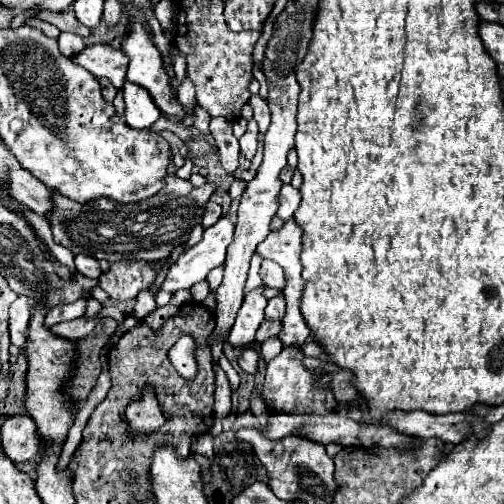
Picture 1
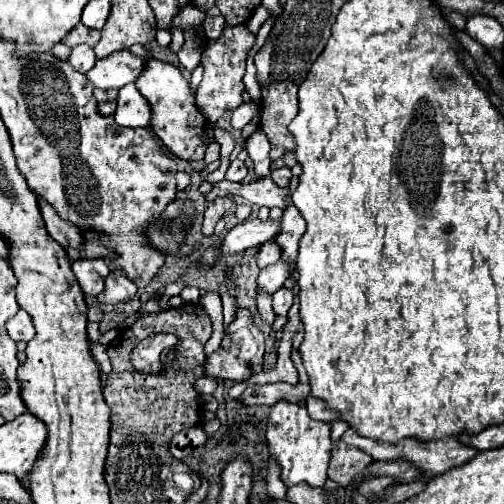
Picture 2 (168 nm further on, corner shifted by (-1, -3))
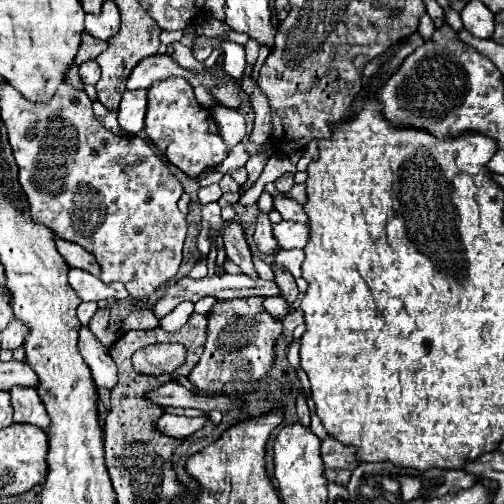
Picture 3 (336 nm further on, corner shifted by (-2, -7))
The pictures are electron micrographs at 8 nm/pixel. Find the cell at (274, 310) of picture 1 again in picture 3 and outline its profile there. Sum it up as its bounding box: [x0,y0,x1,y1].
[271,268,299,304]

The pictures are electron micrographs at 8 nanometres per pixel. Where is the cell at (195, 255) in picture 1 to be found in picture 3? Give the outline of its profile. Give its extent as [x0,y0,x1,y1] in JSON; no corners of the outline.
[273,222,309,250]

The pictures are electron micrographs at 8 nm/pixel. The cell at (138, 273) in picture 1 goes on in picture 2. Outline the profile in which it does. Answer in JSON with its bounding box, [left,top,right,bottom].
[98,274,138,304]

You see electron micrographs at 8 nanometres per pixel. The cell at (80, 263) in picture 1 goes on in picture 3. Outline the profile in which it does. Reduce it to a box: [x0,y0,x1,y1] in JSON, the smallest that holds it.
[69,268,129,302]

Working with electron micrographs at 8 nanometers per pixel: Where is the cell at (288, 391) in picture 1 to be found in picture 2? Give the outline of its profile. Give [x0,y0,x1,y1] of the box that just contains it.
[266,400,330,486]

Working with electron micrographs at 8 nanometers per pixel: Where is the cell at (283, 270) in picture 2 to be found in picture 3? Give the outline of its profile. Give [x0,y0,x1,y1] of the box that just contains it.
[275,250,303,278]

